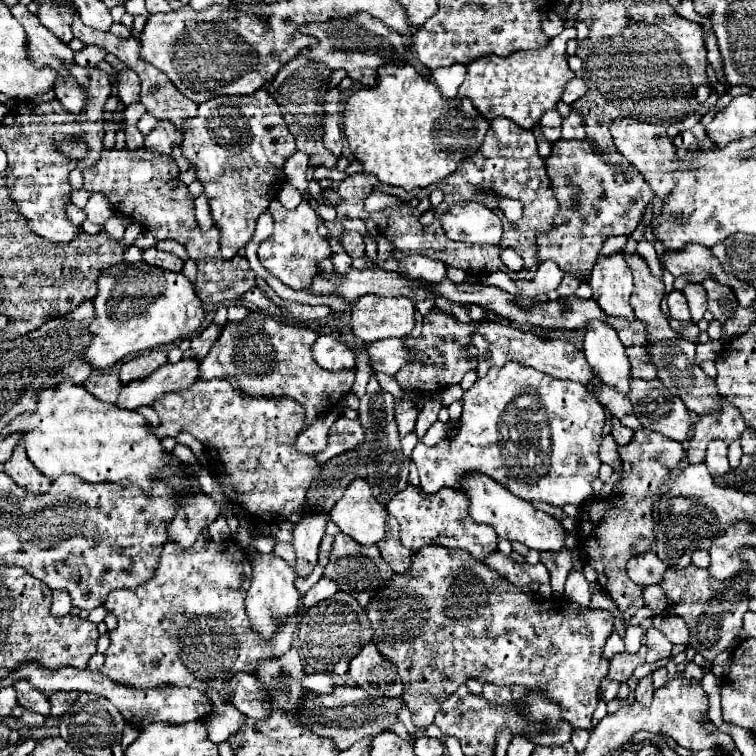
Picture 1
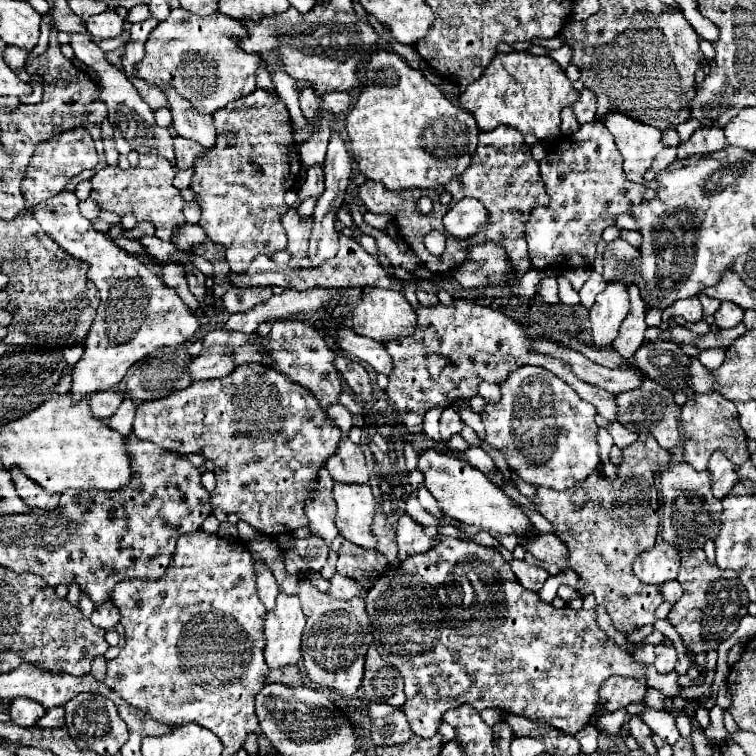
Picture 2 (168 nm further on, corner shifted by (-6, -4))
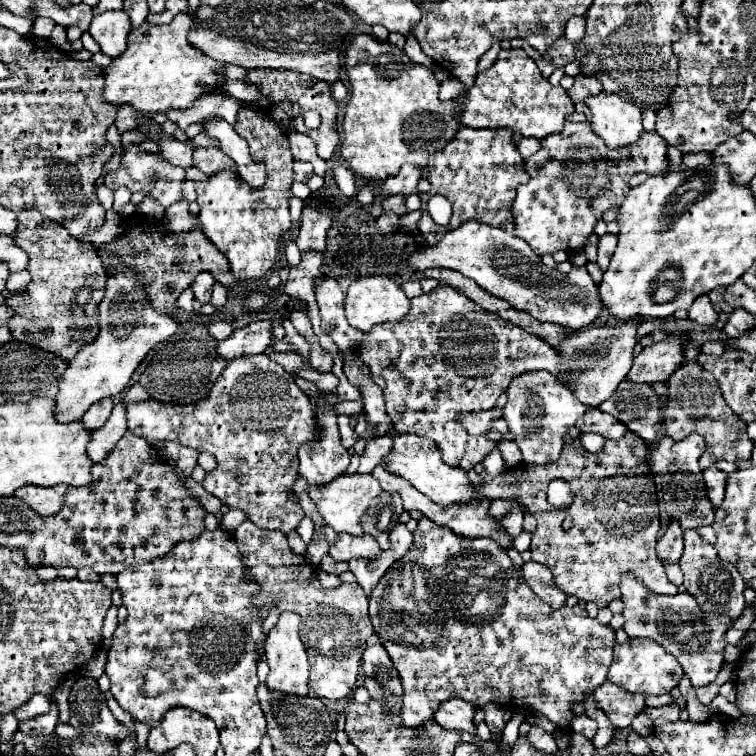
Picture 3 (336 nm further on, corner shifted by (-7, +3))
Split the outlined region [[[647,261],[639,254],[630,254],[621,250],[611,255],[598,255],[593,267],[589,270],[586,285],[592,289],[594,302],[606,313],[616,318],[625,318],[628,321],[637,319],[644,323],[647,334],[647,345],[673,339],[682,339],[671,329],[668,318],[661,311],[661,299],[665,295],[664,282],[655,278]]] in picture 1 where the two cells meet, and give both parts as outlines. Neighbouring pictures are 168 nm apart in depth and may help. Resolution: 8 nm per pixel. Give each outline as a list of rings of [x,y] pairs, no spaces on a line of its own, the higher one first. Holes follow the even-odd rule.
[[[623,251],[607,256],[599,254],[585,282],[592,289],[594,302],[606,315],[628,321],[635,319],[630,305],[633,276]]]
[[[624,251],[625,261],[631,268],[633,276],[633,292],[630,305],[635,319],[644,323],[647,334],[647,345],[673,339],[682,339],[671,329],[668,318],[661,311],[661,299],[665,295],[664,282],[655,278],[647,261],[639,254]]]

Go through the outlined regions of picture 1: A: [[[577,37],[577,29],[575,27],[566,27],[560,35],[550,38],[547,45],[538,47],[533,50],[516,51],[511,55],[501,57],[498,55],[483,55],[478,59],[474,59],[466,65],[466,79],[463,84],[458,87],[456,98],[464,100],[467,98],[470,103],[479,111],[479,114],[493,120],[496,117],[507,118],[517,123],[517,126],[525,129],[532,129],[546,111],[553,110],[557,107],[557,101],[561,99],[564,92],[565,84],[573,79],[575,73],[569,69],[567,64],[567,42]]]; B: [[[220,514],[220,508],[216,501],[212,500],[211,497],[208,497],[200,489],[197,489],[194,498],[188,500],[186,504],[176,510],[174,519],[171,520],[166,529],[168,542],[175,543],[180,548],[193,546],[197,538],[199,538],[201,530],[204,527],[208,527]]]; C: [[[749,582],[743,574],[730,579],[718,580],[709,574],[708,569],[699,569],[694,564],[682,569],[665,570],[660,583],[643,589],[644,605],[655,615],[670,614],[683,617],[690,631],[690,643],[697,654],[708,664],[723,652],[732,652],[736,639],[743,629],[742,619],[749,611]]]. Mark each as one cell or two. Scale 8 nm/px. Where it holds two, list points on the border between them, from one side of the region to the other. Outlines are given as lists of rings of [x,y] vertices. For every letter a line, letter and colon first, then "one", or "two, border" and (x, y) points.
A: one
B: one
C: two, border (657, 584), (662, 588), (666, 596), (666, 613)

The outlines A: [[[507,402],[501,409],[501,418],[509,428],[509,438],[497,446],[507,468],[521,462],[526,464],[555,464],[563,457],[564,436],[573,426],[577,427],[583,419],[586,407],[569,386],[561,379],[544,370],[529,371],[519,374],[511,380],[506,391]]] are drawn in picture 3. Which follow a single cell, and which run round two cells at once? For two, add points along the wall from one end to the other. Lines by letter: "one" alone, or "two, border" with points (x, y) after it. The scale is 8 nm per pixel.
A: two, border (510, 436), (519, 450), (522, 461)

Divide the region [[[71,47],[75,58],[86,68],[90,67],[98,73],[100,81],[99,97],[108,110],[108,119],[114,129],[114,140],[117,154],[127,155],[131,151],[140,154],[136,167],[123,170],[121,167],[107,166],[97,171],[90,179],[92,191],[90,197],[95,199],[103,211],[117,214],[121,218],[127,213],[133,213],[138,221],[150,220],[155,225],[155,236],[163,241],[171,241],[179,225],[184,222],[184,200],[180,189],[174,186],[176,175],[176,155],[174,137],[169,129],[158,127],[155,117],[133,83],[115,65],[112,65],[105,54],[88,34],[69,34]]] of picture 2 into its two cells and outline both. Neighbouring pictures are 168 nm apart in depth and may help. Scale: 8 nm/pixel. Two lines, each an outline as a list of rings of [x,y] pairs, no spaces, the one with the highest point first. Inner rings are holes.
[[[69,34],[69,38],[70,43],[68,44],[75,51],[75,58],[81,61],[86,68],[94,69],[99,75],[99,97],[107,106],[108,119],[114,129],[113,138],[117,154],[127,155],[131,151],[136,151],[139,154],[159,155],[167,159],[173,168],[176,168],[174,137],[171,137],[168,128],[158,127],[150,106],[140,97],[129,78],[106,59],[105,54],[91,36],[88,34]]]
[[[140,154],[138,163],[136,167],[125,171],[118,166],[105,165],[90,179],[93,188],[90,197],[95,199],[103,211],[115,213],[121,218],[127,213],[133,213],[138,221],[152,221],[155,236],[170,242],[179,225],[184,222],[182,209],[185,202],[180,189],[174,186],[176,168],[167,159],[152,154]]]

